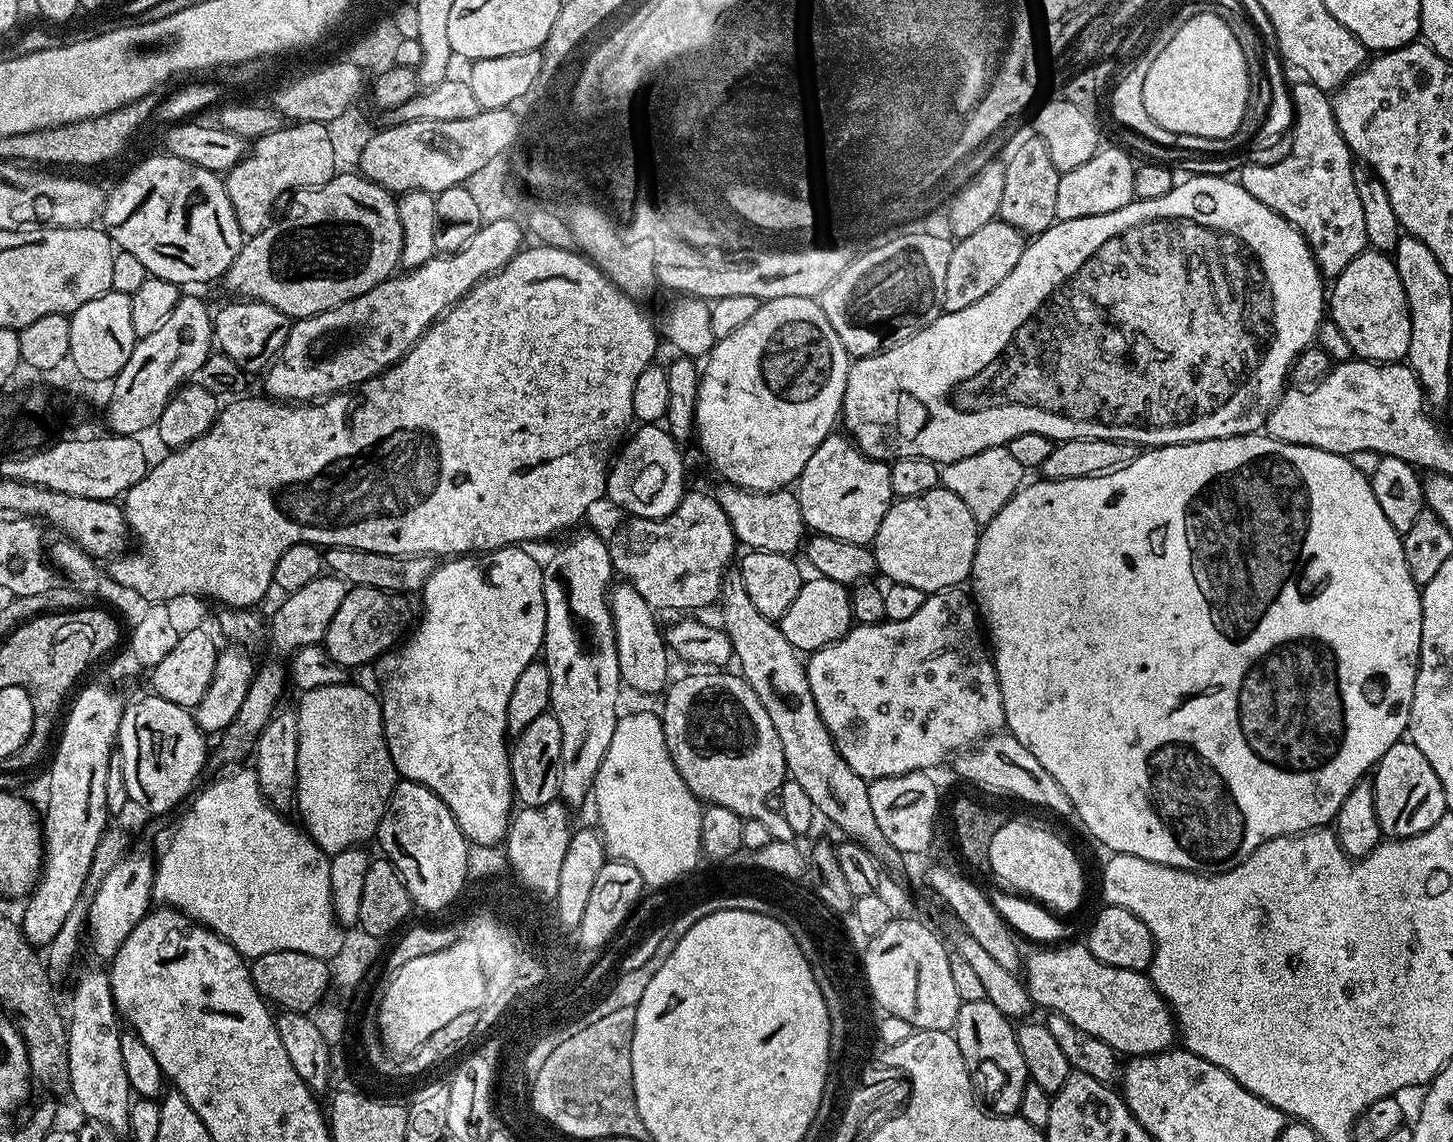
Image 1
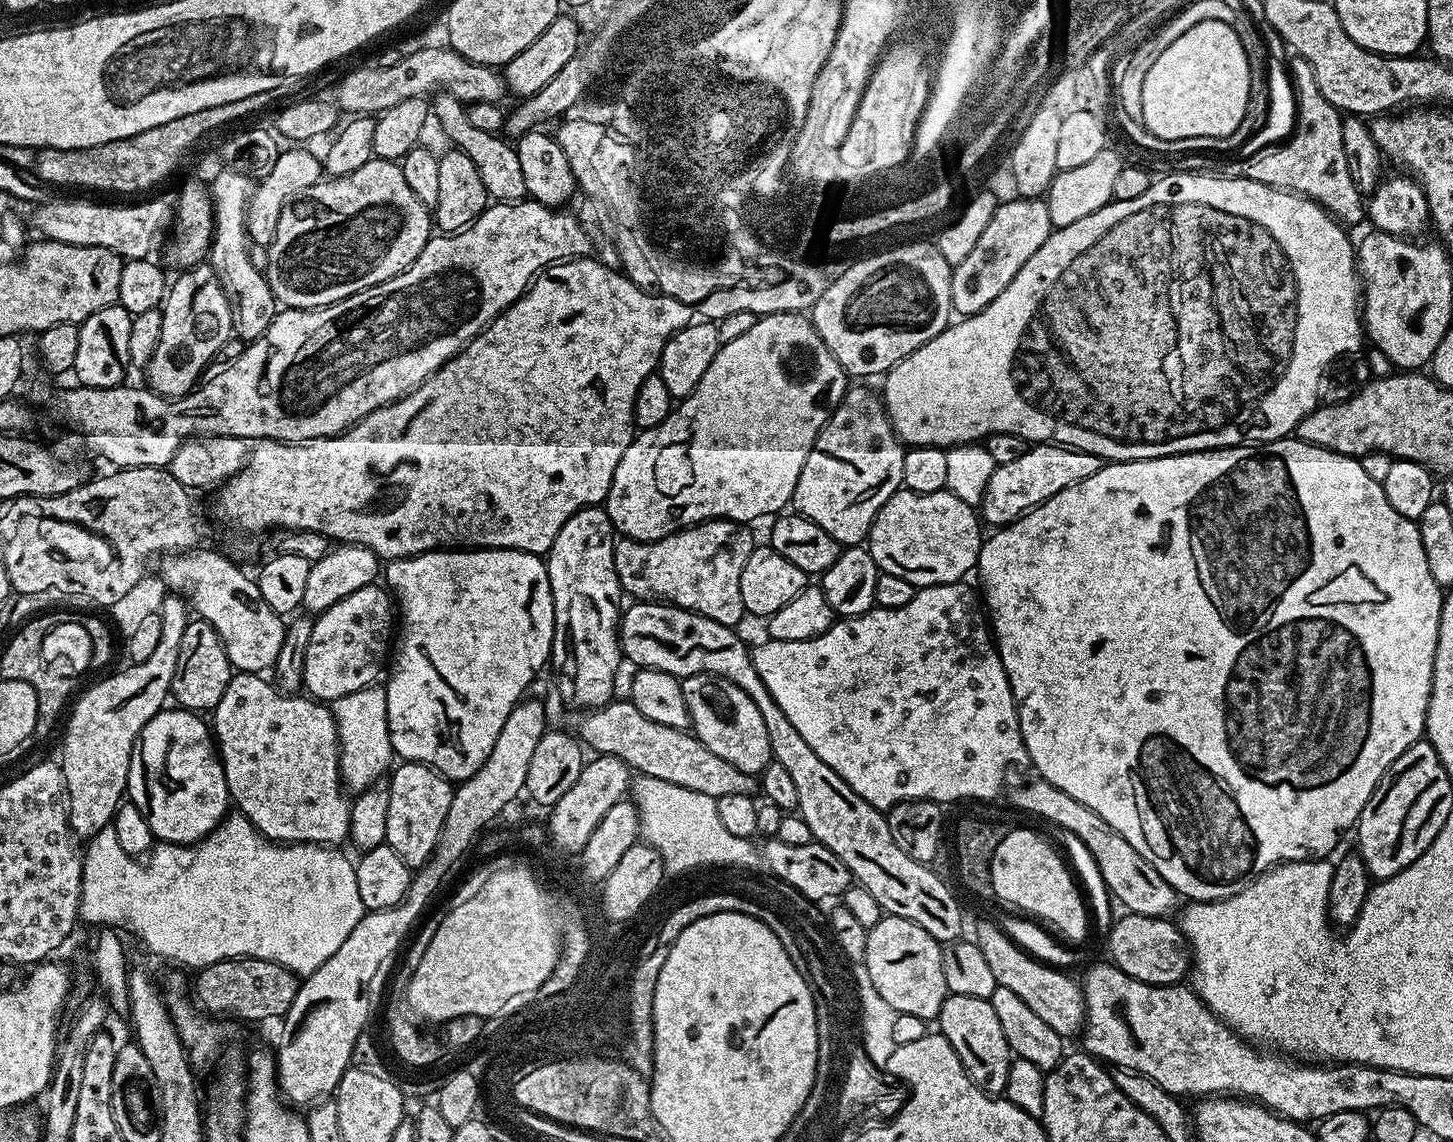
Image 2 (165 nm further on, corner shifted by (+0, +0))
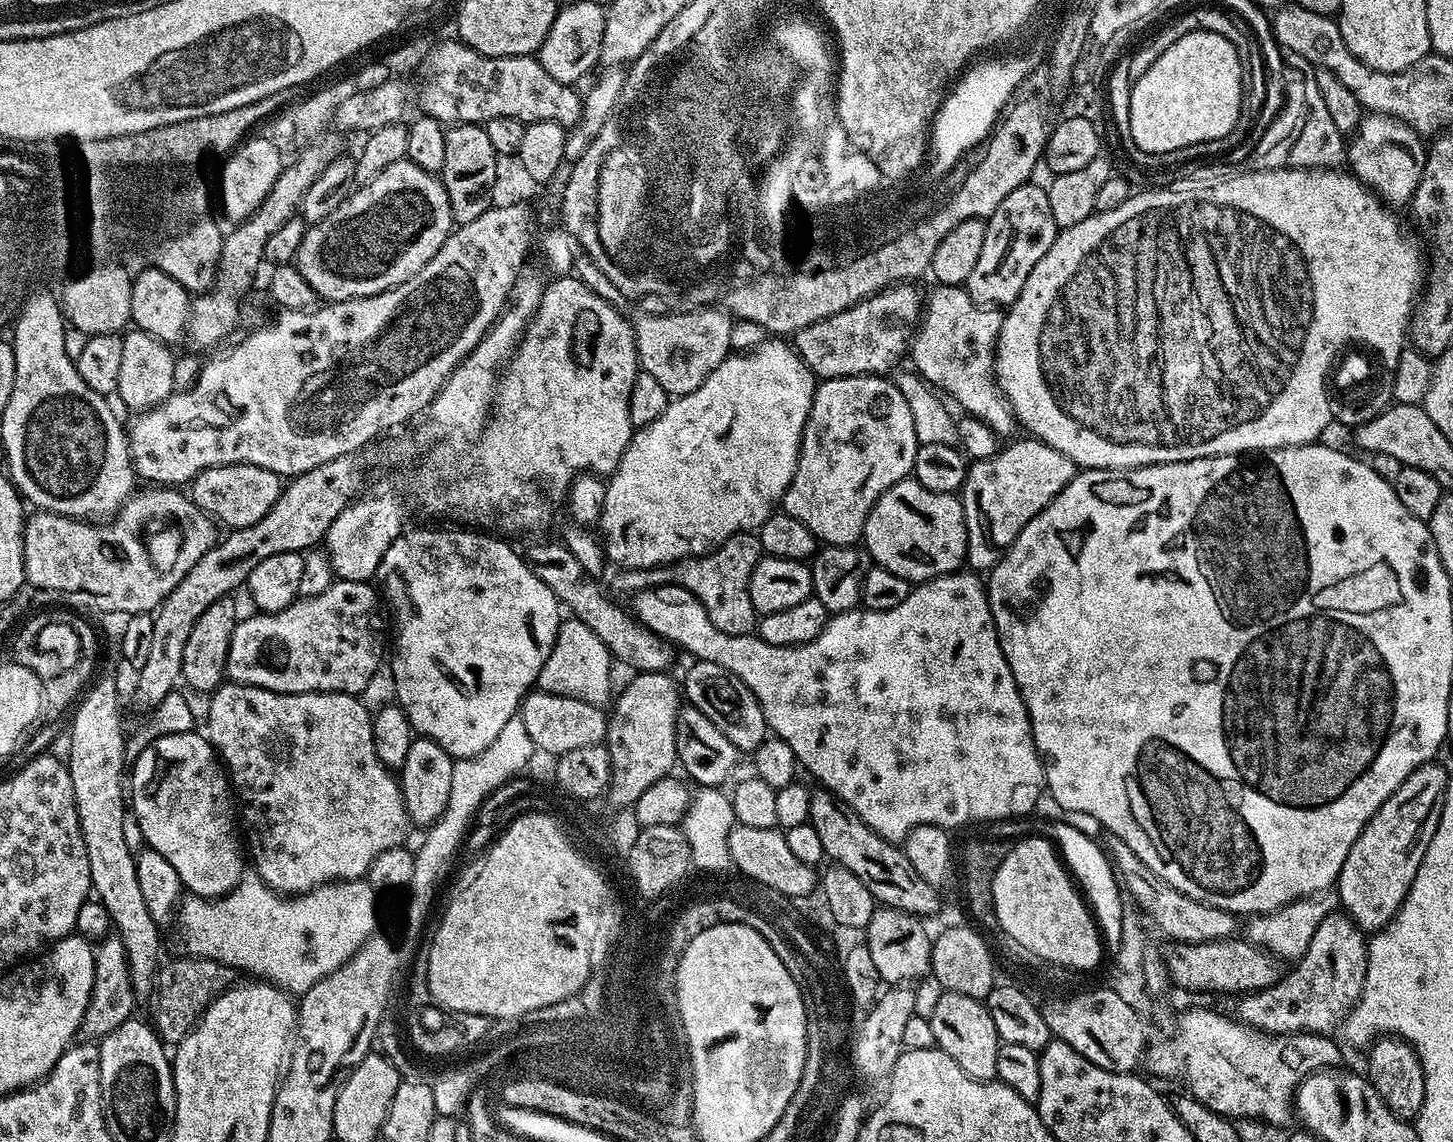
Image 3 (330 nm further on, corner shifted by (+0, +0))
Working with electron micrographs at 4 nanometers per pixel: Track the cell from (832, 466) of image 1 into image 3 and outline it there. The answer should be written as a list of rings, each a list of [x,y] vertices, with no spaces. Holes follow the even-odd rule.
[[[880,374],[821,379],[816,385],[804,427],[794,478],[782,501],[783,511],[798,518],[798,522],[825,545],[855,545],[864,535],[864,523],[878,498],[899,480],[907,480],[913,475],[917,447],[910,406],[906,406],[906,398],[902,398],[891,379]]]

